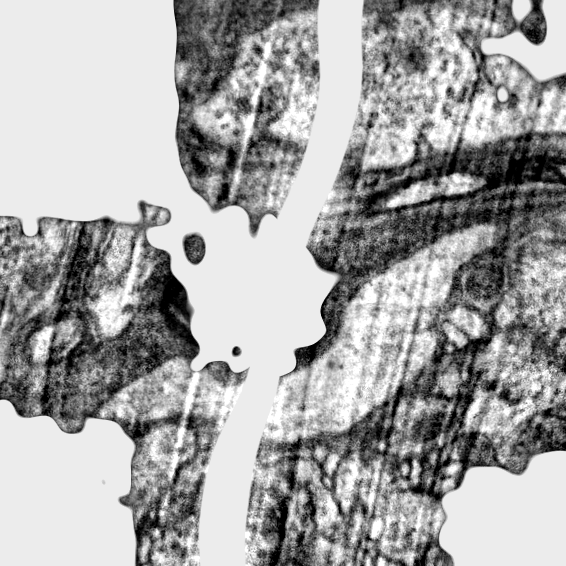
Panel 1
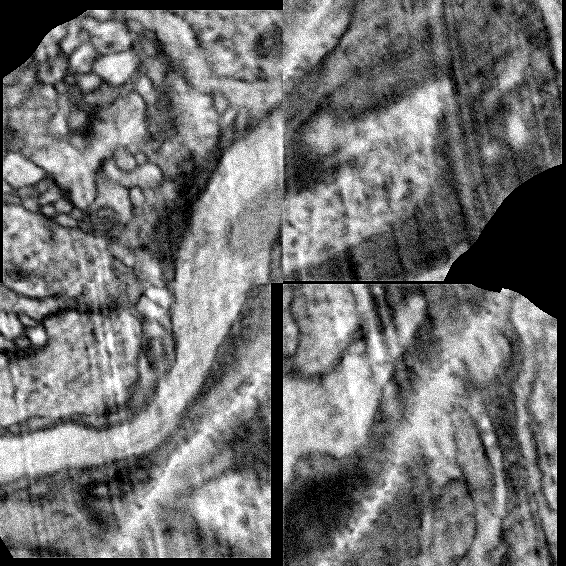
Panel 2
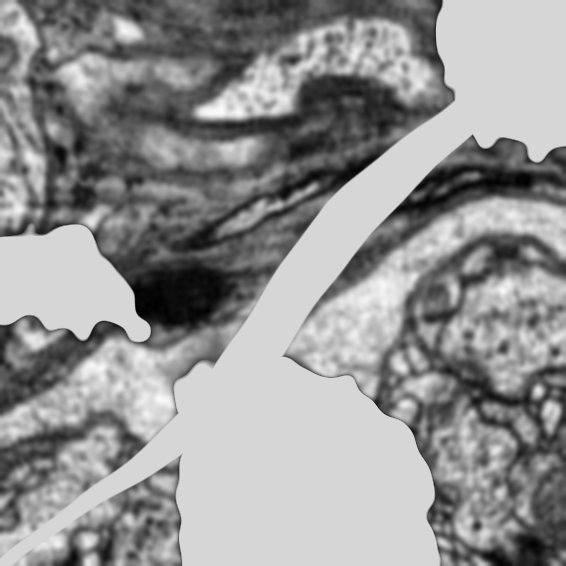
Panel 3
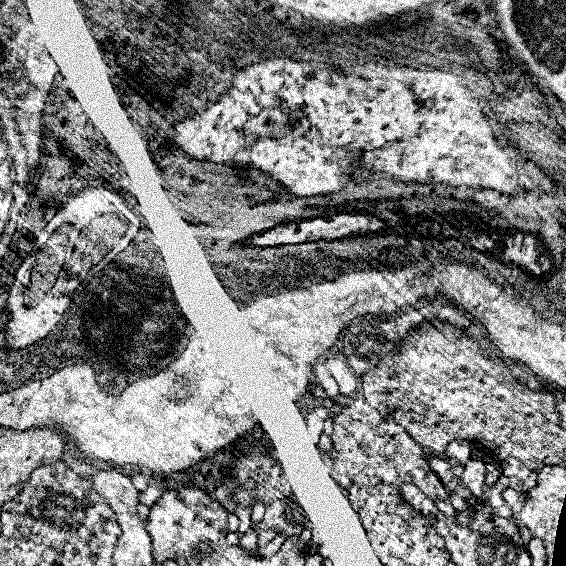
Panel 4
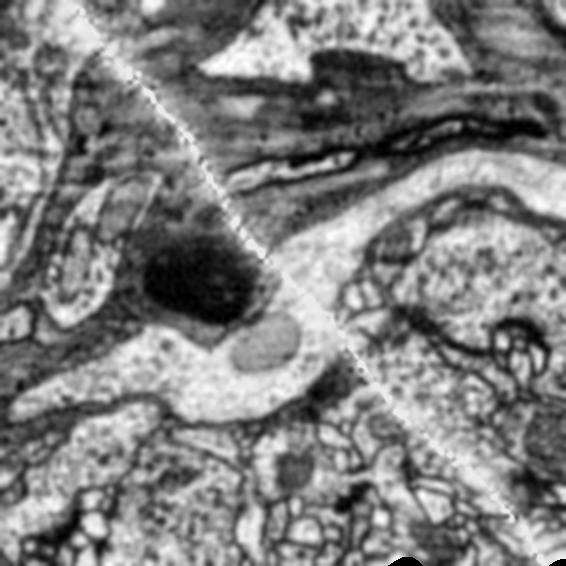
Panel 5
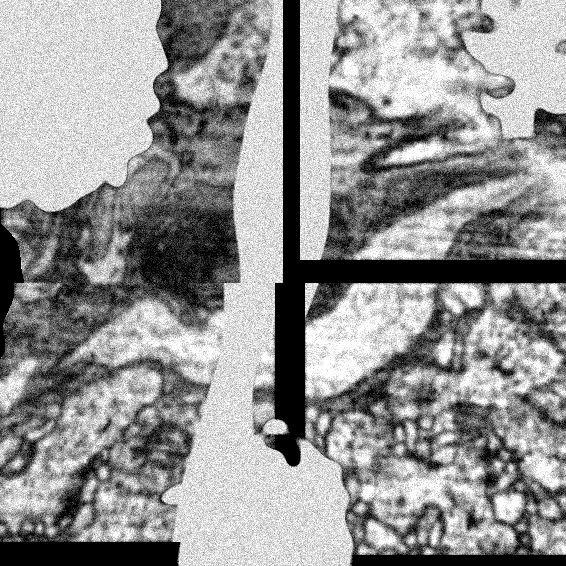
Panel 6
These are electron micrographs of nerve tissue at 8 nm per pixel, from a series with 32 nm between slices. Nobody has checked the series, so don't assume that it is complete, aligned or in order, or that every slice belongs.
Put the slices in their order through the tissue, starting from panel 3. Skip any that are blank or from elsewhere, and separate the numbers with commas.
3, 5, 2, 4, 6, 1

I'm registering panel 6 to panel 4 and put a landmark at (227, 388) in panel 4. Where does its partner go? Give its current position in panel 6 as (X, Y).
(387, 320)

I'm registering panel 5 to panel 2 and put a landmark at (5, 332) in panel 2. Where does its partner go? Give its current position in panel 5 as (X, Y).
(527, 364)

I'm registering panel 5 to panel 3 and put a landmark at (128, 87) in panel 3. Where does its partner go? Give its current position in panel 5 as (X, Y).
(148, 56)

